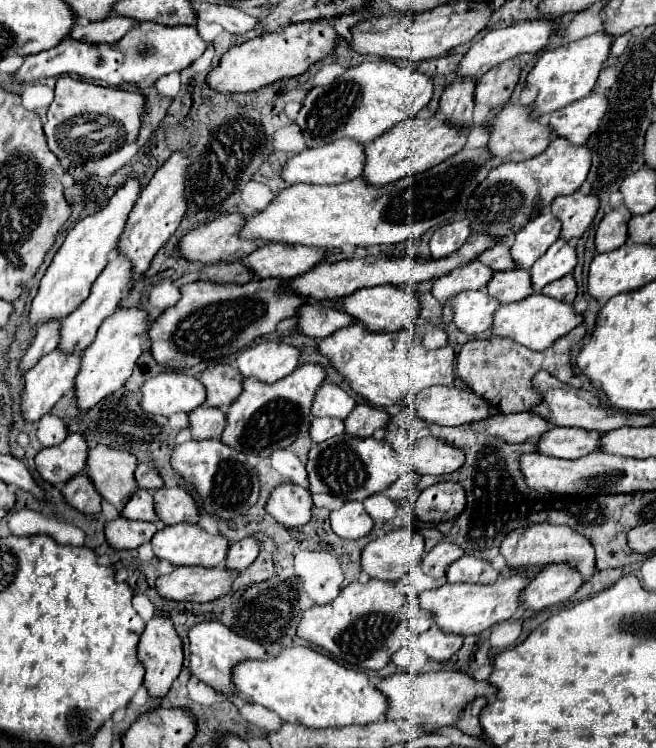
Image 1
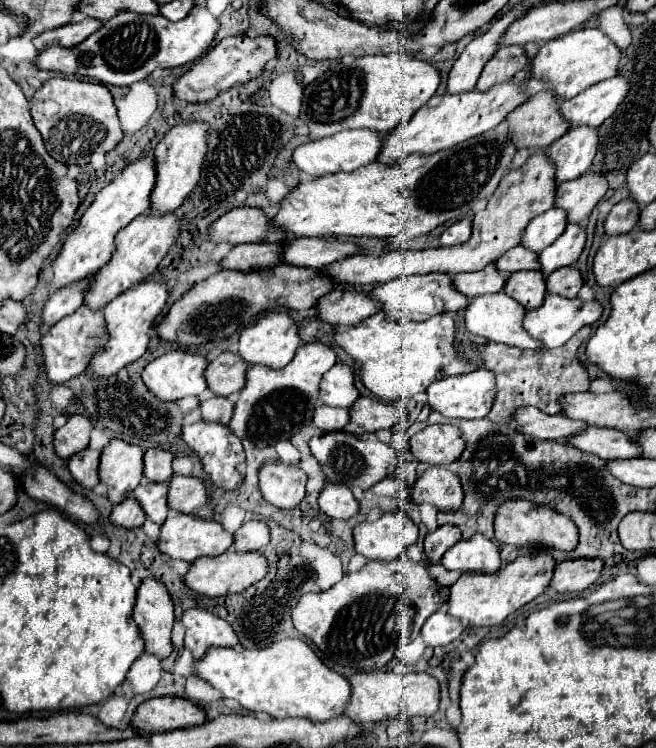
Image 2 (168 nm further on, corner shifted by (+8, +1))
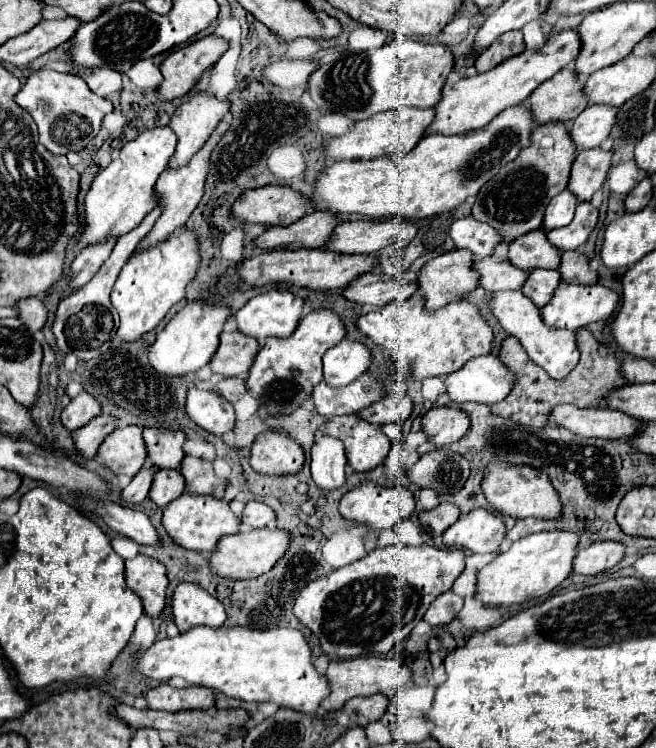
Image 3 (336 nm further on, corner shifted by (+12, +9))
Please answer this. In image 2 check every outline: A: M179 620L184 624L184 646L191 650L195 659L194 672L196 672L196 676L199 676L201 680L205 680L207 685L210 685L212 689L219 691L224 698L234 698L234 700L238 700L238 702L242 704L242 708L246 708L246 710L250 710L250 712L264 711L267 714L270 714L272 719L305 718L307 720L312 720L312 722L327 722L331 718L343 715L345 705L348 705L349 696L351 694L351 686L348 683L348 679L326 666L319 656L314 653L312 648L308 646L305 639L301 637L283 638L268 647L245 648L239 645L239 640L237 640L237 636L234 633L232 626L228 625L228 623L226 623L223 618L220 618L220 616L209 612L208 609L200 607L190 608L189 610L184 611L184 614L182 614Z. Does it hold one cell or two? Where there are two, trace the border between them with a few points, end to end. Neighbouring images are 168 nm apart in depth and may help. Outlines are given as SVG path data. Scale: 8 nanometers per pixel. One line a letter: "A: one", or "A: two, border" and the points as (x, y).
A: two, border (238, 645), (211, 646), (195, 659)

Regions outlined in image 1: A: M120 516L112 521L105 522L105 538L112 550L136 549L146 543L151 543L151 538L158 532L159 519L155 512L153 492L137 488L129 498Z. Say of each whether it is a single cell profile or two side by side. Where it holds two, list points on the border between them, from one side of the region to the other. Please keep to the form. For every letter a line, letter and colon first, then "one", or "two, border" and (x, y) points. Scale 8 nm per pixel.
A: two, border (120, 516), (134, 520), (156, 521), (158, 523)

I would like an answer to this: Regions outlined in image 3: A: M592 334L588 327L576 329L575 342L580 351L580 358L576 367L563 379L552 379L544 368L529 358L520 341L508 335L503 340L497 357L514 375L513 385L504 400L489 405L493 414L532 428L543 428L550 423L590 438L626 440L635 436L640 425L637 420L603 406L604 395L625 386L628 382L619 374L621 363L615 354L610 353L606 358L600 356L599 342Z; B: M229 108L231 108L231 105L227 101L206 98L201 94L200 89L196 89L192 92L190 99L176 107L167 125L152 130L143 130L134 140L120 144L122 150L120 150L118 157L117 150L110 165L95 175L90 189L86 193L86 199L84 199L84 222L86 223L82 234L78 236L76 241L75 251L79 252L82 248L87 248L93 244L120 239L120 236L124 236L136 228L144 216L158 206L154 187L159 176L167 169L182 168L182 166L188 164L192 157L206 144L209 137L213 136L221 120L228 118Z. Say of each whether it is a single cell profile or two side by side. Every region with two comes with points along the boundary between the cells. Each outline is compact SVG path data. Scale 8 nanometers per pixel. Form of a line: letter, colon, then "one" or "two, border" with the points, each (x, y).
A: two, border (602, 406), (578, 407), (572, 403), (559, 403), (547, 414), (549, 422)
B: two, border (166, 126), (175, 135), (176, 139), (173, 153), (167, 161), (168, 168)

